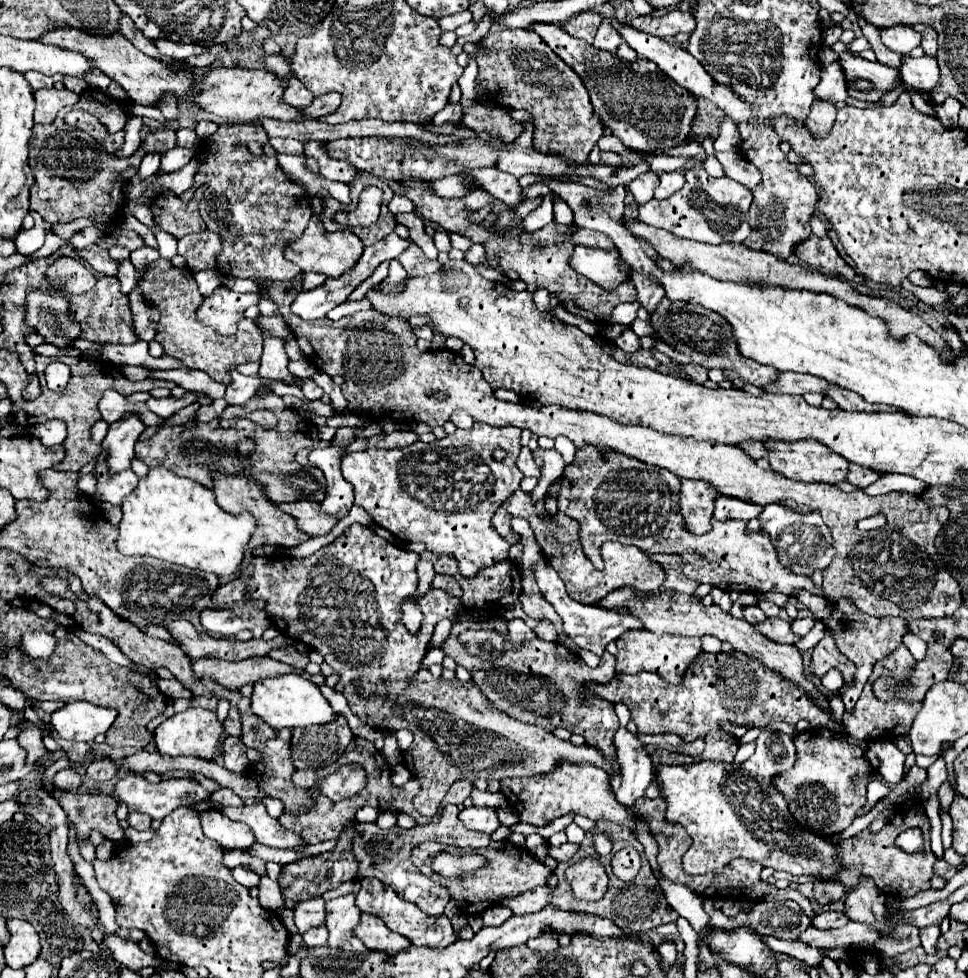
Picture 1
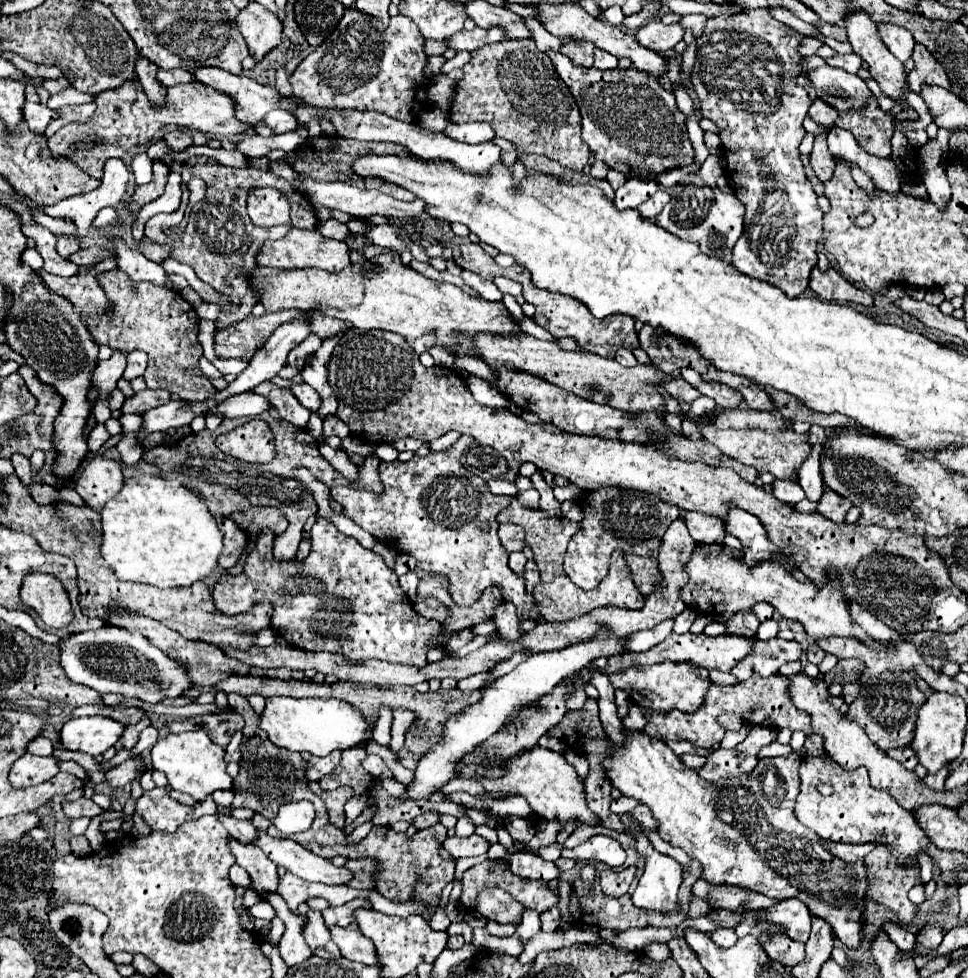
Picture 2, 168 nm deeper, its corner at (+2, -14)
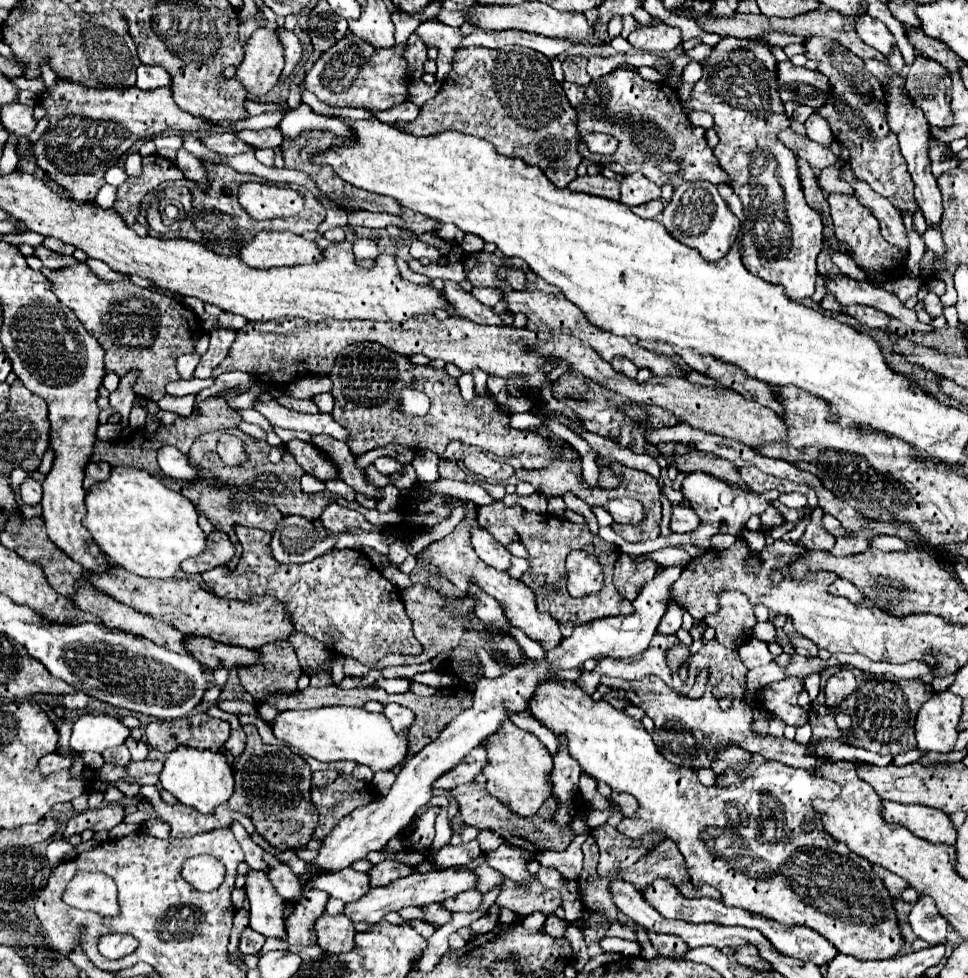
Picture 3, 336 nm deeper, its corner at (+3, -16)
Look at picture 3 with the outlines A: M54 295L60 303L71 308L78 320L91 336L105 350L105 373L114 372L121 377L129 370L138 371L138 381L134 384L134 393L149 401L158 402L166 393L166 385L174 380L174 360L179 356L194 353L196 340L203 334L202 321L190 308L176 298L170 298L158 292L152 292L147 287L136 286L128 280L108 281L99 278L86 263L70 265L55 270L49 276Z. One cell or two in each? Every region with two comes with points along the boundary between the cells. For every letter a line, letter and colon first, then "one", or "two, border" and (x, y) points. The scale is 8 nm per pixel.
A: one

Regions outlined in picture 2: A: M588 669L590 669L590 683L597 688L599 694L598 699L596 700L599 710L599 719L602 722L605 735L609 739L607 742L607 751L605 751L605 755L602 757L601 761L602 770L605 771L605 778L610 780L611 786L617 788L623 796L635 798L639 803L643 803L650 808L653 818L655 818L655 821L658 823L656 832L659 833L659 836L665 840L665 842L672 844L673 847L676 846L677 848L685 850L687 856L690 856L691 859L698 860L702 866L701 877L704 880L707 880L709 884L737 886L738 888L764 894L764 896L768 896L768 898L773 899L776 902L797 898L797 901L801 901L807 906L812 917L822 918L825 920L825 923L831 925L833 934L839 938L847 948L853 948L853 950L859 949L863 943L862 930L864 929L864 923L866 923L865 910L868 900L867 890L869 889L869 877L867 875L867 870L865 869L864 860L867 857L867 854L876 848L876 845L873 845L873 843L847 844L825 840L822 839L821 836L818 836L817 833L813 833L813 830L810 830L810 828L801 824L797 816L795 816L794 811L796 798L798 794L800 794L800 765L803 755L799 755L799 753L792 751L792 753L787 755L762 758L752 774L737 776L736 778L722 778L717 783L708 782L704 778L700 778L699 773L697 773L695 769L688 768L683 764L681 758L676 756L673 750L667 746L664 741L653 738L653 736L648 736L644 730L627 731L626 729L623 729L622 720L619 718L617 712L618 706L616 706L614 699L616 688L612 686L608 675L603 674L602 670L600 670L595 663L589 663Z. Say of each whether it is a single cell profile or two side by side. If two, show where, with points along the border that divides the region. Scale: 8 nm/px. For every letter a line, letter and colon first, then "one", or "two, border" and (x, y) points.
A: two, border (624, 729), (623, 741), (620, 745), (609, 740)

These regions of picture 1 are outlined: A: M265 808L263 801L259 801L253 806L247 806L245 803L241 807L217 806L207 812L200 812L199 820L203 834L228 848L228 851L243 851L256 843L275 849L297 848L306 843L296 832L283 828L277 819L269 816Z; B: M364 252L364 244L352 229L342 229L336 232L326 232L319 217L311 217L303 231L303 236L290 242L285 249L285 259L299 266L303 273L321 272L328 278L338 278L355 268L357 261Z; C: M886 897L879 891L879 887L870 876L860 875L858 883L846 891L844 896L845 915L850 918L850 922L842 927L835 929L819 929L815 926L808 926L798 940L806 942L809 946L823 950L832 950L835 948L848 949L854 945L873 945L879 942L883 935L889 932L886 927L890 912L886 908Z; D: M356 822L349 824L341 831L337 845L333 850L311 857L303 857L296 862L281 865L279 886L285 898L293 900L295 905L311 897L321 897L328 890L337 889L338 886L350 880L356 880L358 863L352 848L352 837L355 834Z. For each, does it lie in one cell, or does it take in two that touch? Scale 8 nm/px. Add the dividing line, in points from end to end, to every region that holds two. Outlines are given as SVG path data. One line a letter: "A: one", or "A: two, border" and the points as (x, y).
A: two, border (214, 809), (235, 821), (244, 823), (250, 829), (256, 842)
B: one
C: two, border (851, 921), (869, 923), (884, 934)
D: one

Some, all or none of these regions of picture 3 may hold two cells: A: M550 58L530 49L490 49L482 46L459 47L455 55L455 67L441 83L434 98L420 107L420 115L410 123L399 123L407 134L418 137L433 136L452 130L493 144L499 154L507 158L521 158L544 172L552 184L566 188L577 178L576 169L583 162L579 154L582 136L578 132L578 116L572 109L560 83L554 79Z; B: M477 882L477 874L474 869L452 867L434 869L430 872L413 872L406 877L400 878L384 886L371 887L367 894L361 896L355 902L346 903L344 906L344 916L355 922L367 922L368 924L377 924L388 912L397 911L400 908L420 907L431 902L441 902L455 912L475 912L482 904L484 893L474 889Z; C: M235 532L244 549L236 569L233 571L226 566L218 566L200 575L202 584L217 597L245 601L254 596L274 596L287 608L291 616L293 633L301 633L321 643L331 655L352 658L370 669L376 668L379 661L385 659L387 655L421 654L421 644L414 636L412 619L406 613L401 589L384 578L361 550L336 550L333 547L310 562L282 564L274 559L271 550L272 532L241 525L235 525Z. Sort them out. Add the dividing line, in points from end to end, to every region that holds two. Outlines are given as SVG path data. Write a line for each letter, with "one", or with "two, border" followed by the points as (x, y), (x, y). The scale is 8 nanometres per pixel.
A: one
B: two, border (473, 889), (470, 888), (462, 891), (445, 899), (443, 902)
C: one

